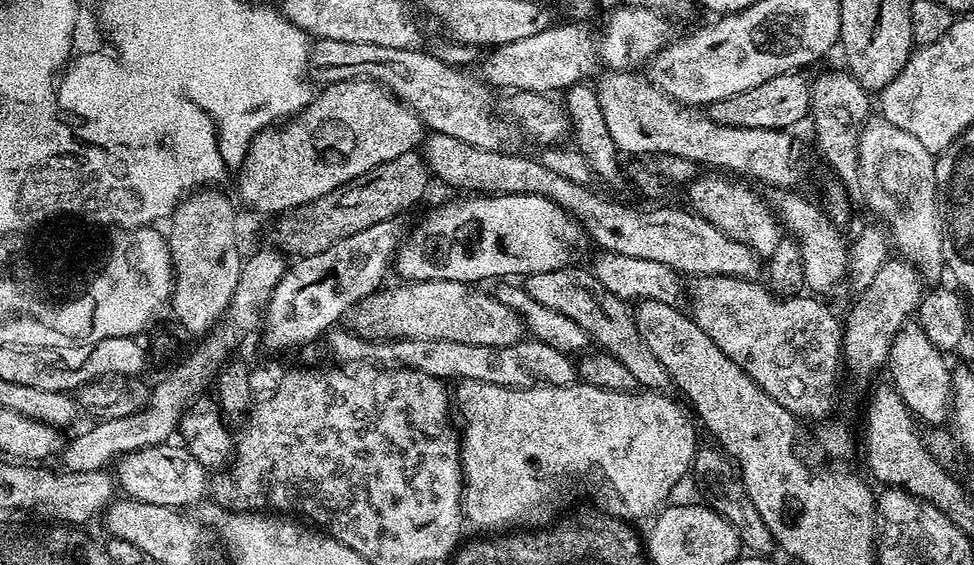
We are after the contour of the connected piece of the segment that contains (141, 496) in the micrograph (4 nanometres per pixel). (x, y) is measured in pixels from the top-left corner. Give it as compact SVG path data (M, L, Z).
M155 444L119 457L114 467L123 493L129 499L177 510L198 503L203 496L205 499L210 486L207 470L184 447L171 444Z

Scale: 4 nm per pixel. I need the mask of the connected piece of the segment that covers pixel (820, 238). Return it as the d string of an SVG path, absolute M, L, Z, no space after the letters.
M772 188L770 194L770 203L772 211L776 213L779 223L782 225L785 233L791 234L798 241L801 252L801 262L804 267L803 283L808 283L813 288L811 291L816 294L828 292L844 275L850 272L849 267L849 241L844 241L844 236L839 232L837 225L829 218L828 214L820 207L815 208L804 196L799 196L799 191L789 190L787 188Z

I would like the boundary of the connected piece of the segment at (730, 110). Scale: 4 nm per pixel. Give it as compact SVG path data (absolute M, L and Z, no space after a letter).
M801 71L785 72L744 90L742 94L720 99L705 107L707 117L719 125L742 129L791 129L803 117L809 115L810 83L808 76Z

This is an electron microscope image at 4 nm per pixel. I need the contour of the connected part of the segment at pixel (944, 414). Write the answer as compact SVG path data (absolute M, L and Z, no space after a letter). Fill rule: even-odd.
M908 319L901 328L896 332L896 336L892 339L892 345L888 350L887 371L892 371L891 383L901 399L904 400L905 406L913 417L919 421L925 420L925 425L940 426L947 421L950 405L952 403L952 379L950 373L950 364L947 364L945 353L939 352L934 346L934 342L930 342L930 338L926 338L926 334L922 330L922 326L916 323L915 319Z

